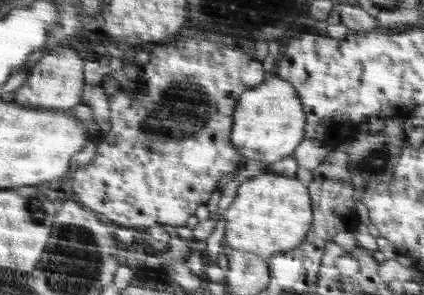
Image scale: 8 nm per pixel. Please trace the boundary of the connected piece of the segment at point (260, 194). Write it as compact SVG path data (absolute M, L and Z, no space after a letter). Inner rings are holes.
M270 171L249 178L248 182L240 184L234 202L223 214L226 221L224 247L251 252L266 259L278 252L288 252L296 248L306 238L312 226L311 203L307 186L297 178L290 180Z

